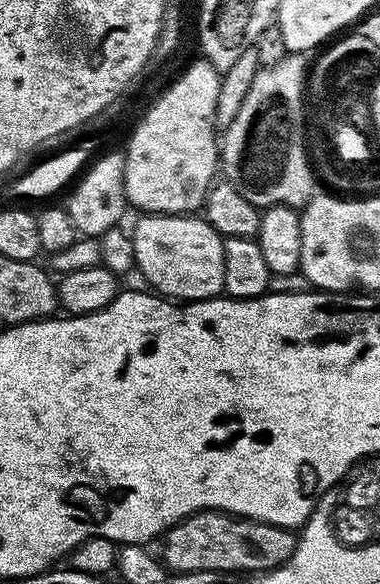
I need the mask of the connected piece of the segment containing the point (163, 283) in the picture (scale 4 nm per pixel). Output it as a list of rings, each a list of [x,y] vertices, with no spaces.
[[[195,214],[139,216],[130,234],[134,241],[135,270],[146,277],[149,288],[172,301],[215,299],[224,291],[224,239],[208,224],[207,219]]]

